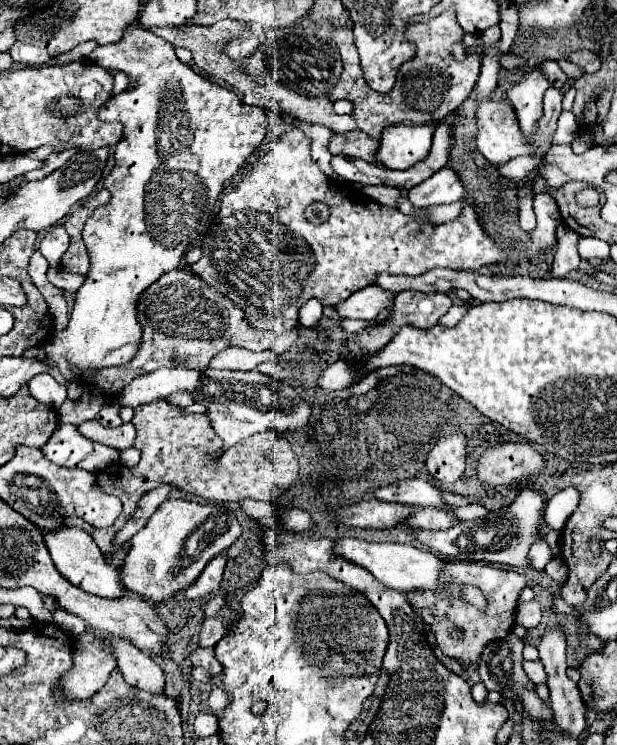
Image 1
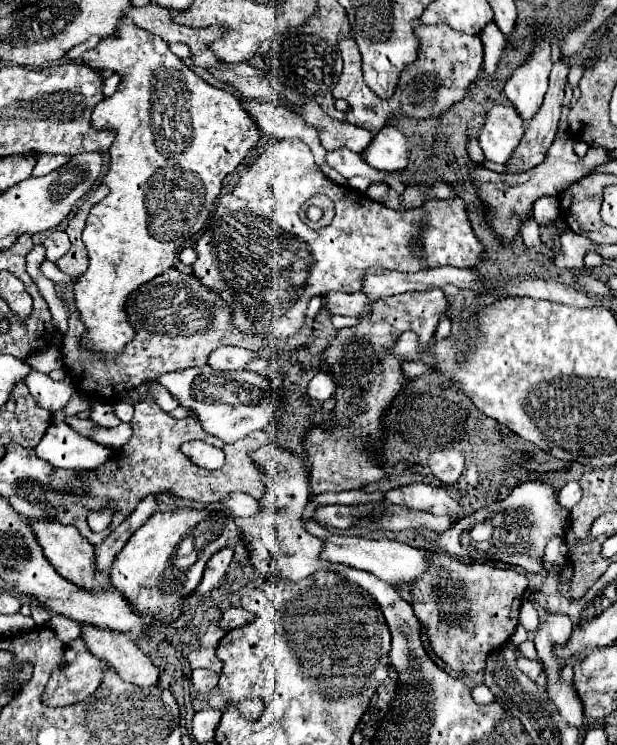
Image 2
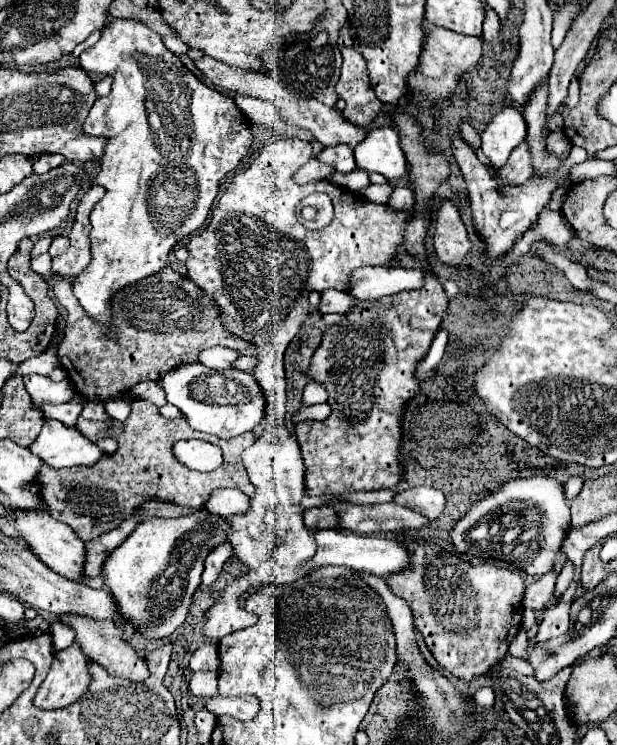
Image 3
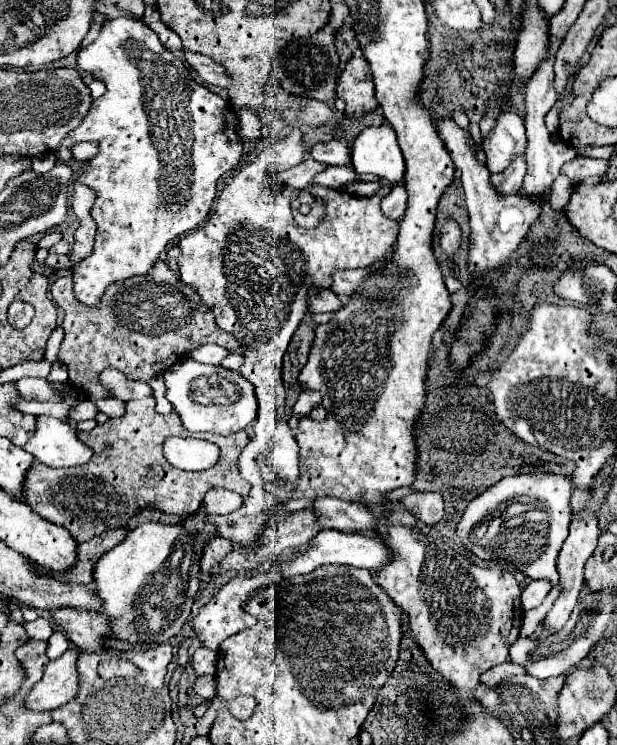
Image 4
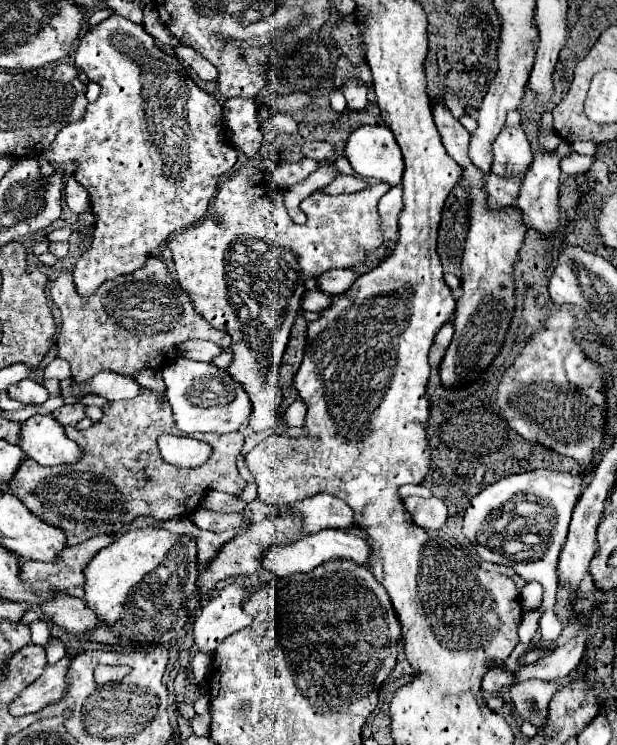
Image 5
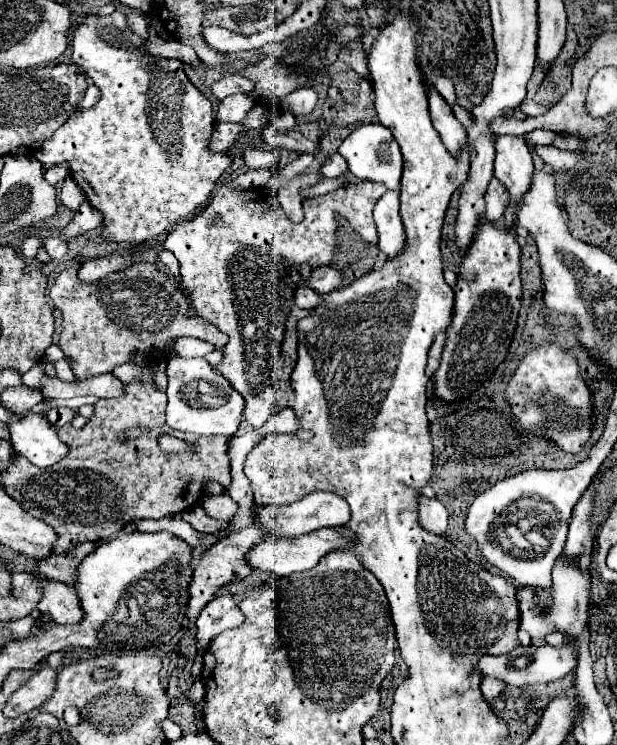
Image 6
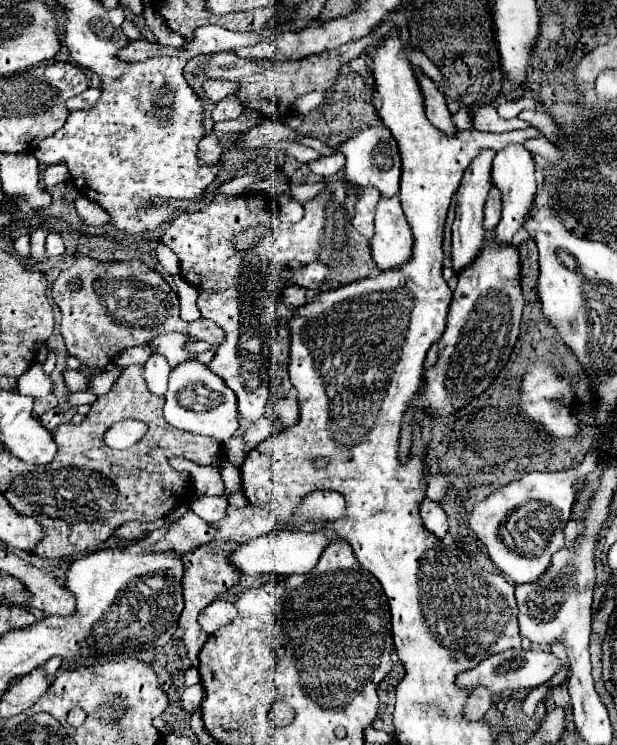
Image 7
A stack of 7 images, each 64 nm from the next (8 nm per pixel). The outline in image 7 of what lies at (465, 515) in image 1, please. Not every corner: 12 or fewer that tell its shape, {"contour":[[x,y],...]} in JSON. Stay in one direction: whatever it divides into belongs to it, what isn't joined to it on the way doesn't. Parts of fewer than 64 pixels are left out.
{"contour":[[424,498],[424,528],[436,538],[448,532],[448,516],[440,502]]}

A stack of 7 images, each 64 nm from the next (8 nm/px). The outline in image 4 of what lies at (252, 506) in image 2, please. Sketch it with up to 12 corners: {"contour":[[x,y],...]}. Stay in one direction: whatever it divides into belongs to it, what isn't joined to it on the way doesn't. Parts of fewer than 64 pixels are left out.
{"contour":[[214,488],[206,494],[206,514],[230,514],[244,500],[240,494]]}

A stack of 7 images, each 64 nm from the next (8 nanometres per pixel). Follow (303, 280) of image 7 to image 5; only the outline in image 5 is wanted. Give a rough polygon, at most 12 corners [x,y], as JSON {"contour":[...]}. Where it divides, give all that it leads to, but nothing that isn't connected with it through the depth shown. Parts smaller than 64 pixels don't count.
{"contour":[[332,270],[318,280],[320,290],[344,294],[360,272]]}

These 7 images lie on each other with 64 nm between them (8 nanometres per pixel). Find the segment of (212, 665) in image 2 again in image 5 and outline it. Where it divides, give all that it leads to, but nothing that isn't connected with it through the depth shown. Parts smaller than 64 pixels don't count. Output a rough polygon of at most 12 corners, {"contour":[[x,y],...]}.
{"contour":[[196,652],[192,672],[196,682],[206,680],[214,654]]}

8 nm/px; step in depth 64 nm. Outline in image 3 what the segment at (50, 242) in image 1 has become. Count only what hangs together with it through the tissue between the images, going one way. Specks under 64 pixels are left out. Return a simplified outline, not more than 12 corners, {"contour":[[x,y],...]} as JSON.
{"contour":[[54,236],[48,254],[52,258],[68,250],[66,236]]}

